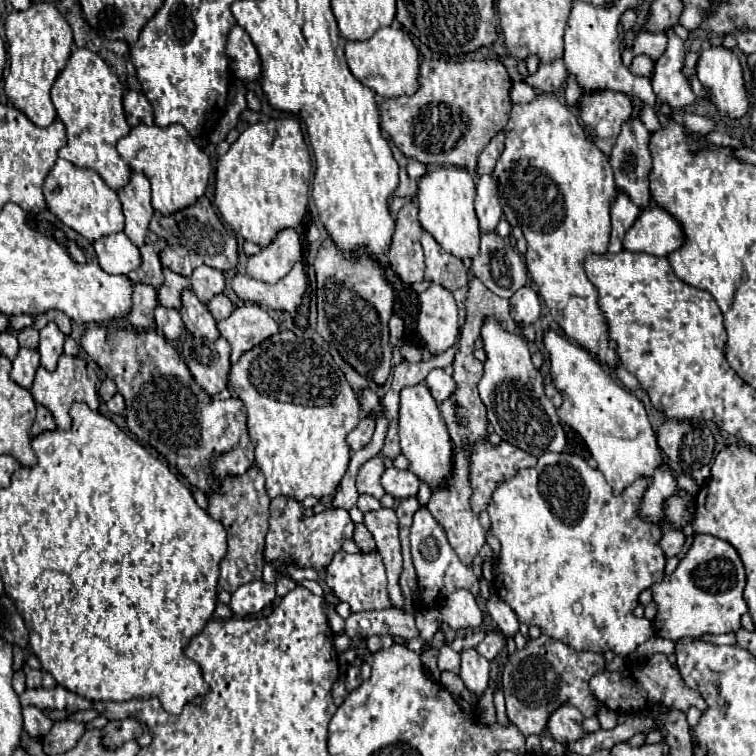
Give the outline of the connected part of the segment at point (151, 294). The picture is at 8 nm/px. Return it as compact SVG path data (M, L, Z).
M133 284L133 306L127 320L135 328L147 328L153 324L153 310L157 306L157 290L149 284Z

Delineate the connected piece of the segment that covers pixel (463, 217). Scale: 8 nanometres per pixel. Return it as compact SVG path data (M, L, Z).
M437 166L427 170L417 188L417 206L419 206L419 222L421 226L445 248L449 254L471 260L479 248L479 222L473 210L475 198L475 182L473 176L455 166Z

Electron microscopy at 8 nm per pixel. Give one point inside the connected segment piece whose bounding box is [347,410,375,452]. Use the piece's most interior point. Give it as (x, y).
(361, 436)

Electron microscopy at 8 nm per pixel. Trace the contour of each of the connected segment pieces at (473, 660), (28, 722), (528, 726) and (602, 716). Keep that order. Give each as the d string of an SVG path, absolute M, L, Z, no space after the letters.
M465 648L461 652L461 674L459 676L471 692L483 694L489 682L489 660L483 658L475 648Z
M33 706L23 708L23 722L25 722L25 732L33 738L47 736L51 730L51 724L53 724L53 720L49 716L45 716L39 708L33 708Z
M541 634L535 640L527 642L525 650L517 650L513 656L507 658L507 664L501 674L501 684L507 702L507 716L509 722L521 728L523 736L541 734L545 730L549 714L559 708L561 704L569 702L581 710L583 716L597 714L599 702L589 692L589 678L597 672L605 670L605 658L597 652L579 652L571 646L553 640Z
M605 706L599 710L597 718L599 718L599 722L601 722L601 728L603 728L603 730L613 730L613 728L619 724L619 722L617 722L617 714L615 714L613 710L605 708Z

